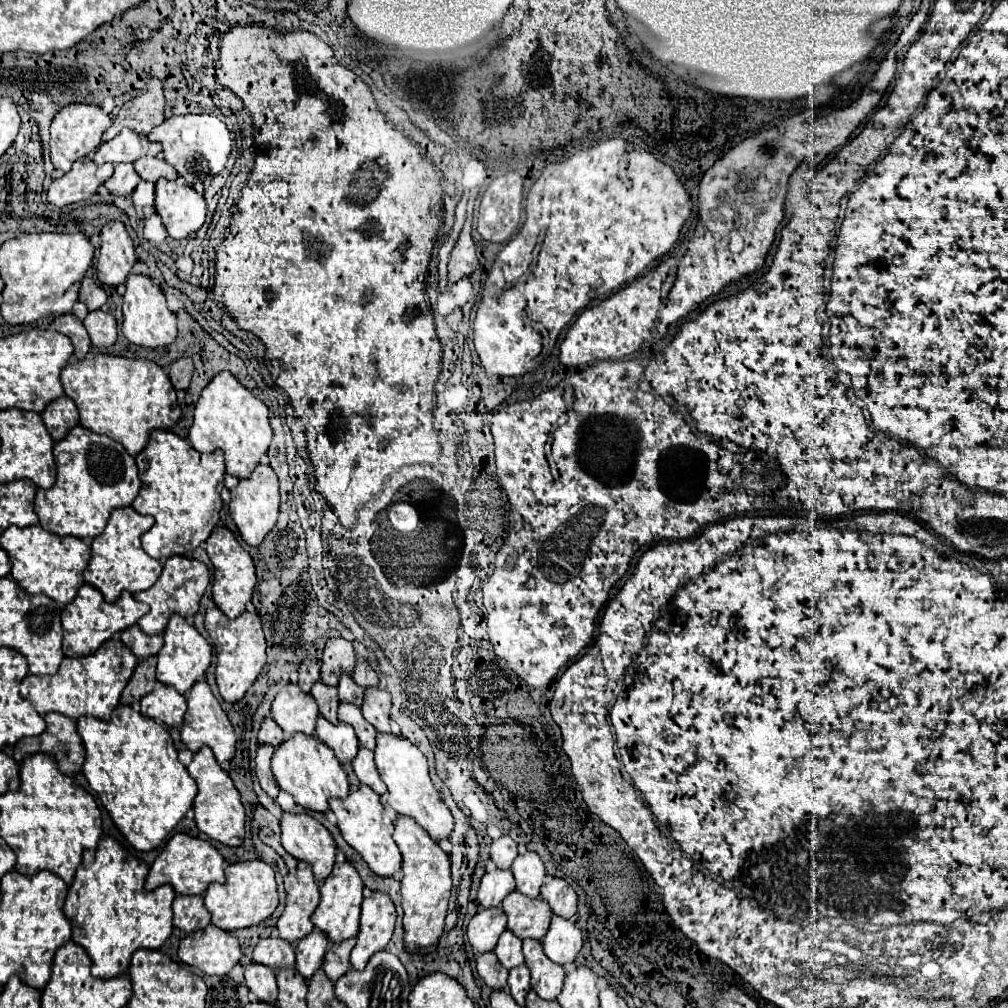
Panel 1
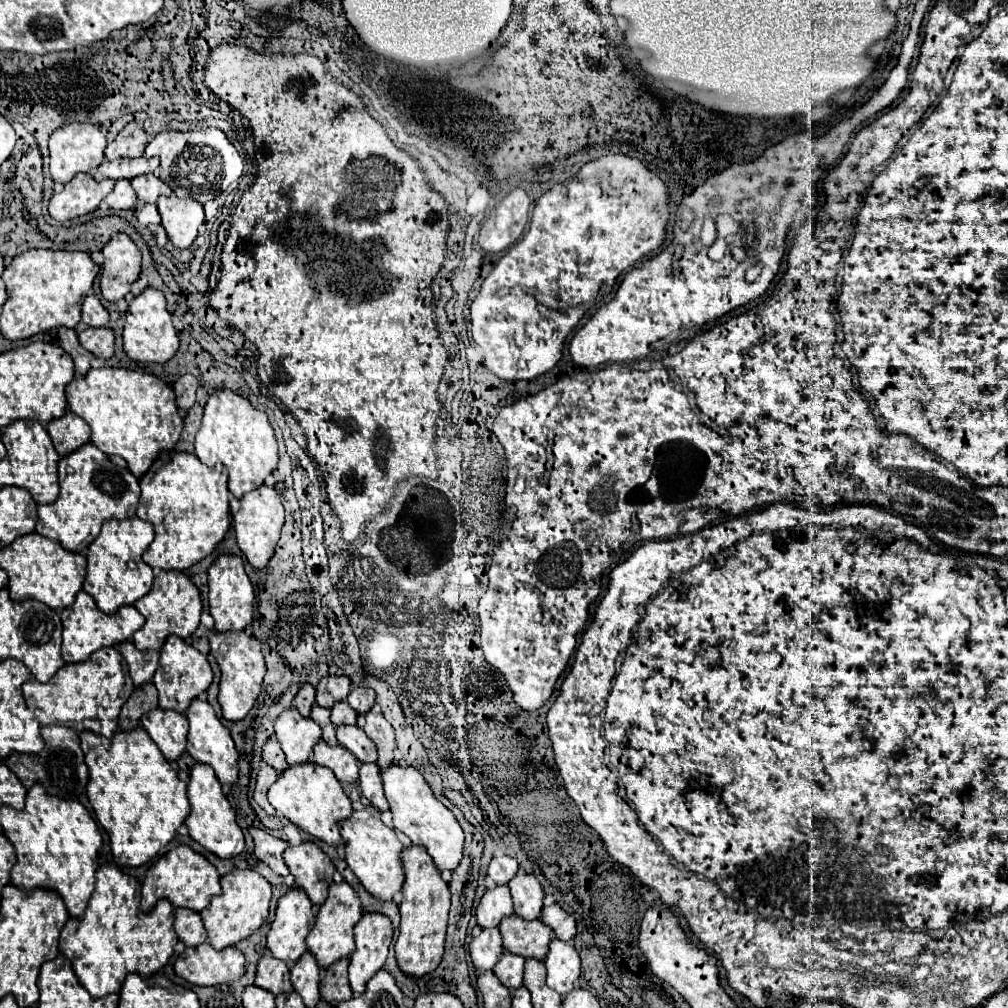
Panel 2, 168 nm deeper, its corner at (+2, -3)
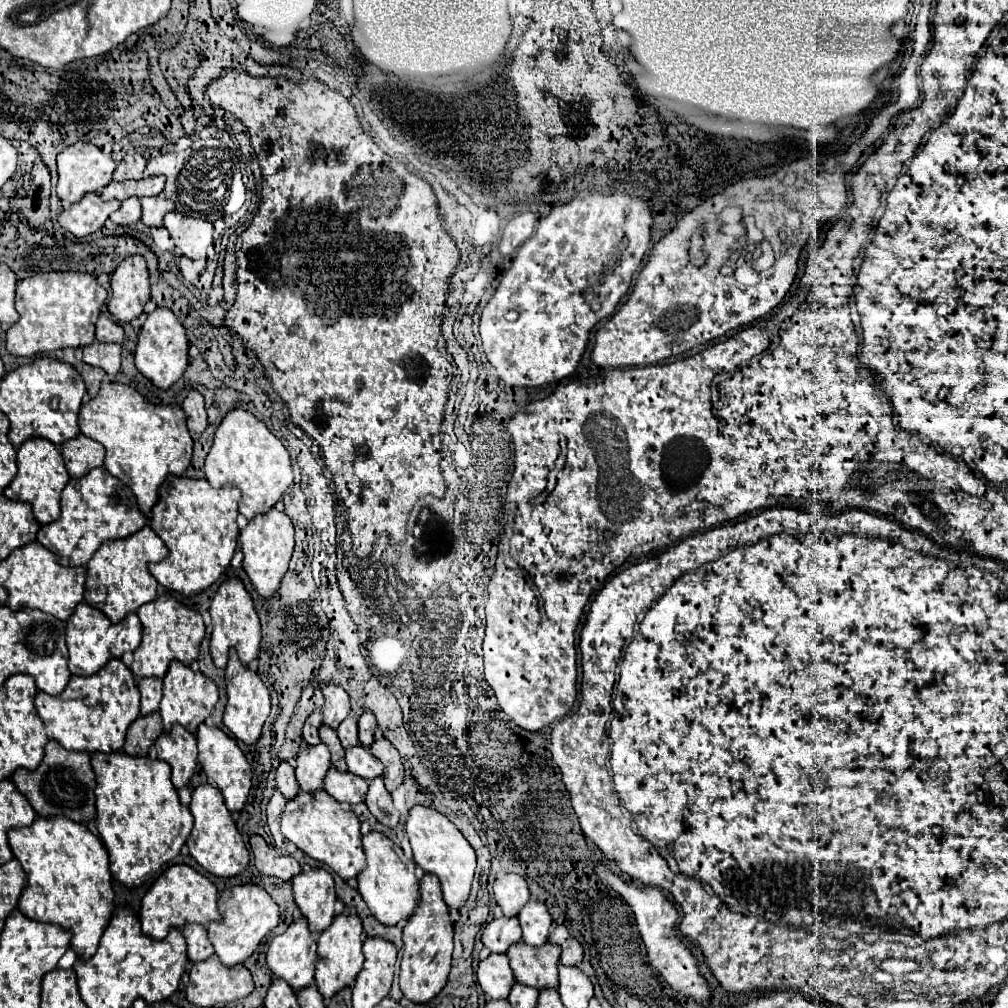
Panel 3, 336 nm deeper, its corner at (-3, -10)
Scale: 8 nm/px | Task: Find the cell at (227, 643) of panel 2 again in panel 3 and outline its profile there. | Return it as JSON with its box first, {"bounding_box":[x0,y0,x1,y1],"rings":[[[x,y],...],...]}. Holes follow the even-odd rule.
{"bounding_box":[224,652,270,744],"rings":[[[230,652],[230,660],[226,666],[226,686],[228,686],[228,704],[224,710],[224,726],[234,734],[234,738],[244,744],[254,744],[262,736],[264,720],[270,714],[270,692],[258,678],[258,674],[240,664],[236,652]]]}

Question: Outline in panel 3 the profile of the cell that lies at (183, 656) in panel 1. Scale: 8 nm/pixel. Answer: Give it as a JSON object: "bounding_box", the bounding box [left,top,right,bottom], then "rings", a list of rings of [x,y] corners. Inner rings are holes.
{"bounding_box":[160,660,218,734],"rings":[[[176,660],[170,664],[164,676],[164,698],[160,702],[160,716],[166,732],[170,732],[174,724],[180,724],[192,734],[196,734],[198,726],[212,714],[216,702],[218,702],[218,688],[210,678],[206,678],[202,672],[194,672],[192,668]]]}

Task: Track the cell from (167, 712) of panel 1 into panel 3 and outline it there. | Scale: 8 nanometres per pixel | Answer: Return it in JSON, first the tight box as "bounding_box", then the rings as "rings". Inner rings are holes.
{"bounding_box":[154,724,198,790],"rings":[[[174,724],[168,734],[162,734],[156,744],[154,752],[158,760],[164,760],[172,768],[172,784],[176,790],[188,786],[190,778],[196,772],[198,748],[196,738],[186,728]]]}

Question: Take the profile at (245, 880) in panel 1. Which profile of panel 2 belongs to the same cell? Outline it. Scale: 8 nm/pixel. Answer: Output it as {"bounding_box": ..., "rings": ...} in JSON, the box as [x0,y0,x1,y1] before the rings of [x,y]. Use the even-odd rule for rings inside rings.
{"bounding_box":[201,869,271,949],"rings":[[[237,869],[221,877],[223,895],[213,897],[211,905],[201,911],[201,919],[209,933],[209,943],[215,949],[225,949],[227,945],[235,945],[237,941],[249,937],[255,929],[259,929],[269,915],[271,901],[271,883],[253,869]]]}

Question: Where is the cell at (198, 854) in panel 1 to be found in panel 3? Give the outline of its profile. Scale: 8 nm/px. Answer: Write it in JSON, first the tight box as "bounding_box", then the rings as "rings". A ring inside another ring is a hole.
{"bounding_box":[138,864,220,940],"rings":[[[186,864],[170,866],[158,876],[158,880],[142,898],[142,906],[138,914],[142,932],[152,940],[164,940],[170,928],[184,928],[186,924],[194,924],[194,922],[204,926],[210,922],[218,922],[220,912],[216,902],[218,902],[218,890],[206,876],[202,876],[200,872],[196,872]]]}

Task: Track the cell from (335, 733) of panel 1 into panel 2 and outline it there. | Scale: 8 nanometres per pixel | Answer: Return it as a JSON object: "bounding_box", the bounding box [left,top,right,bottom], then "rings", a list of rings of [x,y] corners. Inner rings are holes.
{"bounding_box":[313,739,359,783],"rings":[[[321,739],[313,747],[313,755],[315,755],[313,761],[319,763],[319,765],[329,767],[341,783],[355,783],[357,781],[359,761],[343,745],[331,747],[331,745],[325,745],[325,741]]]}

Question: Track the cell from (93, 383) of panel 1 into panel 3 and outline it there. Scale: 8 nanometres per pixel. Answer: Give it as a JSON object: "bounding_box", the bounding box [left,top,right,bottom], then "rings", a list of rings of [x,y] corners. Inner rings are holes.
{"bounding_box":[80,382,194,518],"rings":[[[104,382],[98,396],[80,410],[80,432],[106,448],[104,468],[124,482],[136,496],[140,512],[150,518],[158,492],[170,474],[184,476],[192,462],[194,440],[186,428],[180,406],[156,406],[146,402],[134,388],[118,382]]]}

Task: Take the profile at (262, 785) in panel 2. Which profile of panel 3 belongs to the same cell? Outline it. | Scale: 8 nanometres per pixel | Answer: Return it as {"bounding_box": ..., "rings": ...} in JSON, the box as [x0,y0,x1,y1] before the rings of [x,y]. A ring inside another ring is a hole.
{"bounding_box":[266,790,288,846],"rings":[[[274,790],[272,798],[268,802],[268,808],[266,808],[266,812],[268,812],[268,826],[270,826],[270,832],[272,832],[272,836],[274,836],[278,846],[284,842],[284,836],[280,832],[280,818],[282,818],[282,810],[284,810],[286,802],[288,800],[278,790]]]}

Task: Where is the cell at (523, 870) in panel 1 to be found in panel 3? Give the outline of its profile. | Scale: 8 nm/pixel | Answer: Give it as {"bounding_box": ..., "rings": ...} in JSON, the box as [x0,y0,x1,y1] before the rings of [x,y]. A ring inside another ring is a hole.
{"bounding_box":[518,898,552,946],"rings":[[[530,898],[530,902],[518,914],[518,920],[520,920],[520,928],[524,932],[526,944],[530,944],[530,946],[546,944],[550,926],[552,926],[552,918],[542,902],[538,902],[536,898]]]}

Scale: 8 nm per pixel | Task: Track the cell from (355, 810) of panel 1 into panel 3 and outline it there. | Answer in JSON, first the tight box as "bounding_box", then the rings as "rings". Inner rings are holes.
{"bounding_box":[358,832,420,926],"rings":[[[370,832],[368,836],[362,838],[364,842],[364,852],[366,852],[366,870],[358,876],[358,888],[360,896],[368,904],[370,914],[384,926],[398,926],[406,922],[418,902],[420,902],[420,882],[416,878],[416,864],[408,860],[390,838],[378,832]]]}

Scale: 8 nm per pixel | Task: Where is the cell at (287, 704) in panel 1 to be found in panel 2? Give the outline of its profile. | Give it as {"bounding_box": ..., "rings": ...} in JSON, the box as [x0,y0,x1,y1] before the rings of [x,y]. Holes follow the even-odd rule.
{"bounding_box":[275,707,321,763],"rings":[[[287,707],[275,719],[275,737],[281,743],[287,763],[305,763],[313,753],[313,745],[321,739],[321,727],[309,717],[301,717],[297,709]]]}

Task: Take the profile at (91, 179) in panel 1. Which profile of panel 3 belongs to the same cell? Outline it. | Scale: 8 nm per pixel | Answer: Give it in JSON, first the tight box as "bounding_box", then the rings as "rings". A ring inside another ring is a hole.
{"bounding_box":[58,194,120,238],"rings":[[[86,194],[80,202],[72,204],[58,216],[62,228],[72,232],[76,238],[94,234],[104,226],[108,216],[120,208],[118,200],[104,202],[98,194]]]}

